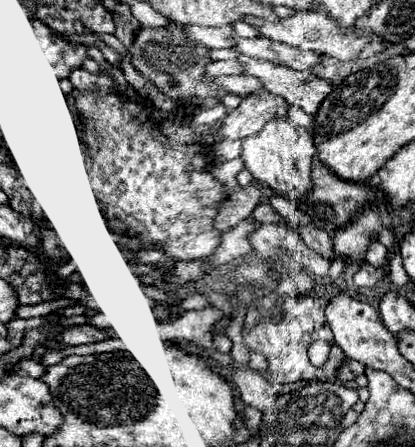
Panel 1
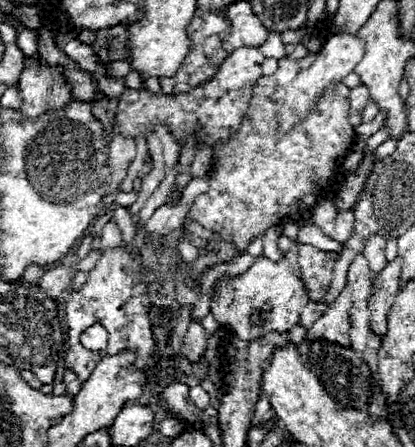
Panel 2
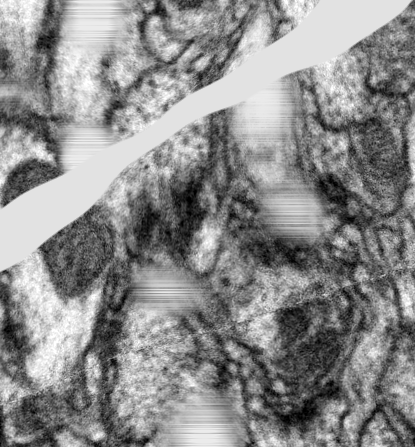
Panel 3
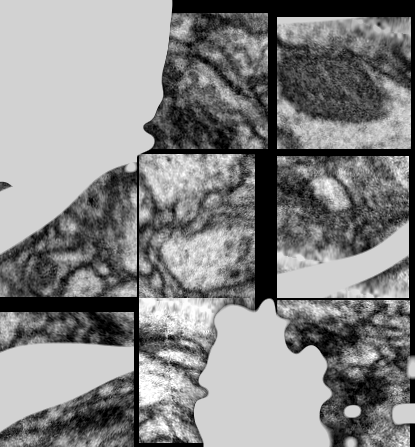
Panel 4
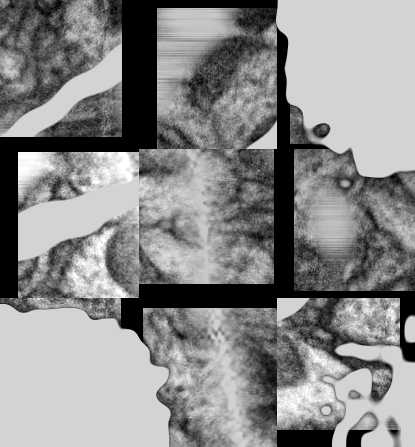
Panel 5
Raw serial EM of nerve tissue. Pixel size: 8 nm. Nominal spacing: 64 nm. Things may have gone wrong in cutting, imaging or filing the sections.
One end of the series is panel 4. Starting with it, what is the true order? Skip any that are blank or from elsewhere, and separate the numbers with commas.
4, 3, 5, 2, 1

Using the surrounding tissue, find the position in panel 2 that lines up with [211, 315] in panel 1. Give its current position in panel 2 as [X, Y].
[123, 226]

